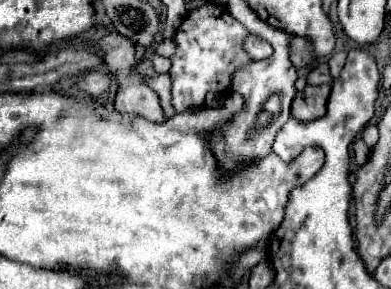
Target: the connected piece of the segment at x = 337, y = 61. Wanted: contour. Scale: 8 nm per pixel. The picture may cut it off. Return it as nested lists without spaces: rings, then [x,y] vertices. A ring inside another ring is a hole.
[[[340,51],[332,55],[332,57],[328,61],[328,66],[330,69],[330,73],[332,75],[333,81],[335,81],[339,76],[340,72],[342,71],[345,62],[347,58],[347,52],[345,51]]]

